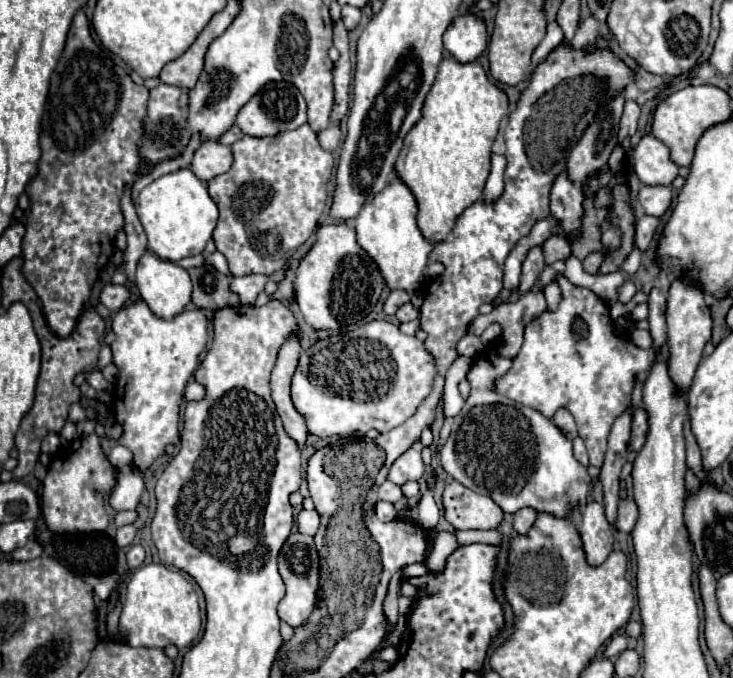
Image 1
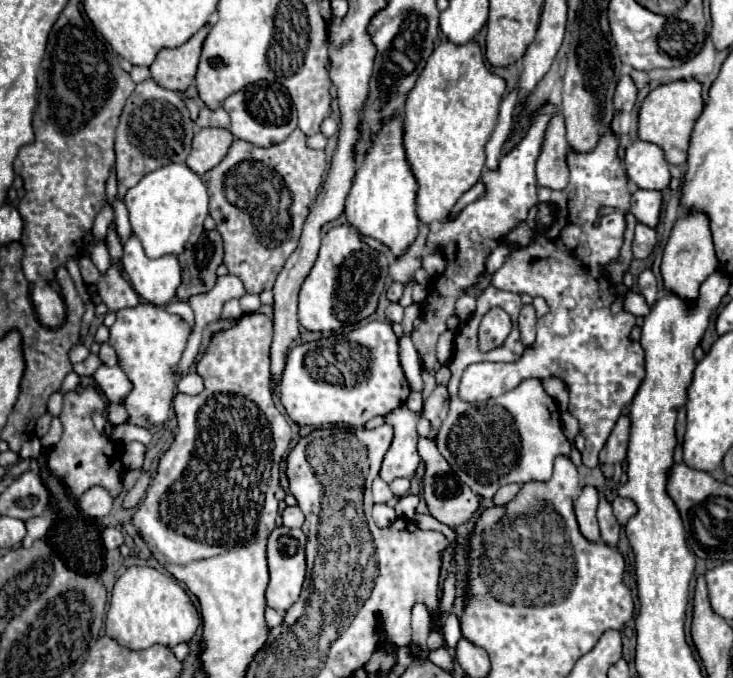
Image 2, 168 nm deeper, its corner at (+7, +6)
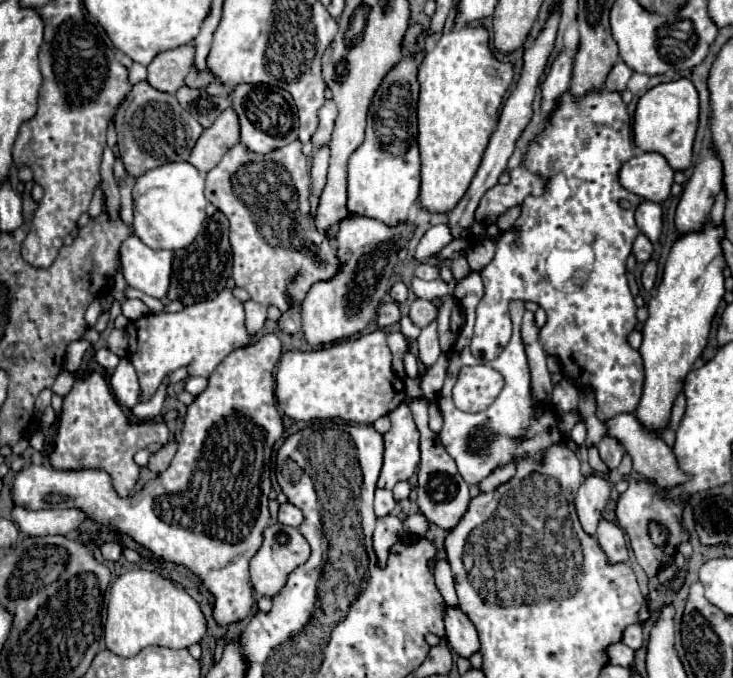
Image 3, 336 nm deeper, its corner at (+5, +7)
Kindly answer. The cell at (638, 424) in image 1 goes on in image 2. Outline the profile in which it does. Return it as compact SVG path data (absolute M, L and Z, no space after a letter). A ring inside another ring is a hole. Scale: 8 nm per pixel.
M621 416L605 442L603 450L599 452L599 464L617 464L623 462L627 456L627 442L629 442L629 428L631 422L627 416Z

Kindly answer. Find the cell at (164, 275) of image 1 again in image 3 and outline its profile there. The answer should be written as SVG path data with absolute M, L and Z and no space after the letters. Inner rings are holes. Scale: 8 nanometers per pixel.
M131 235L125 243L121 243L119 259L129 287L135 287L155 299L167 297L173 267L171 251L153 251L137 239L137 235Z

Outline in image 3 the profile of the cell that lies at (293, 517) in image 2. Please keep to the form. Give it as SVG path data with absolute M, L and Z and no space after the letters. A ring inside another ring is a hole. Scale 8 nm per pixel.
M285 503L279 507L279 521L289 527L299 527L303 523L303 513L291 503Z

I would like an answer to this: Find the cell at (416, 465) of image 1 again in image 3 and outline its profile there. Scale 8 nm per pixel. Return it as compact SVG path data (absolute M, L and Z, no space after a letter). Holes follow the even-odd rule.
M405 403L389 413L391 429L385 433L385 461L377 487L391 489L397 481L407 481L419 465L419 431Z

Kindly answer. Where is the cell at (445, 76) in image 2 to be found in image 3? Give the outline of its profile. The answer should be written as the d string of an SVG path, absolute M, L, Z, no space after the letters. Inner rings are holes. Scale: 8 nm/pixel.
M455 27L453 31L445 33L437 45L425 55L421 67L419 67L419 85L421 85L421 91L419 91L419 101L417 101L417 127L419 127L419 135L417 135L417 145L419 145L419 153L421 153L421 207L429 213L449 213L457 203L459 199L465 195L465 191L469 189L469 183L471 179L475 177L475 171L483 159L483 153L487 149L487 143L489 143L489 137L491 133L495 131L497 127L497 119L499 119L499 109L501 109L501 103L503 103L503 97L513 81L513 67L507 65L507 63L501 63L497 61L493 55L491 55L491 49L489 49L489 33L483 29L483 27Z

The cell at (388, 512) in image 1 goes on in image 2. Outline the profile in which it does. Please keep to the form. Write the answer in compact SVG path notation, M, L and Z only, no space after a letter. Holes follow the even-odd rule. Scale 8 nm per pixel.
M375 504L375 506L373 506L373 520L375 520L375 524L377 524L379 528L385 528L385 526L389 526L391 522L397 520L397 514L395 514L395 510L393 510L391 506L387 506L387 504Z

